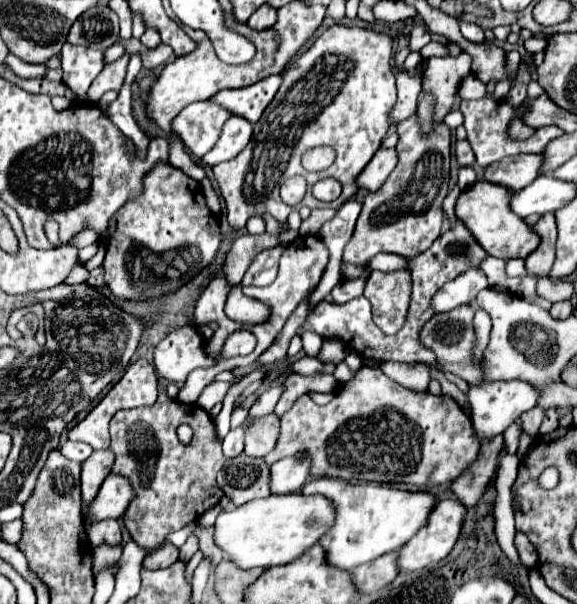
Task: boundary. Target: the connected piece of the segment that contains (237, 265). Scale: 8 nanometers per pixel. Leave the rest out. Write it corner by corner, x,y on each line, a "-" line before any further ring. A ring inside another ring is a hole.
246,235
246,237
238,237
226,257
226,263
224,263
224,271
228,273
226,275
226,281
228,285
236,287
240,285
242,281
242,275
244,271
248,269
248,265
254,261
254,257
264,251
264,249
270,249
278,245
278,237
272,237
272,235

